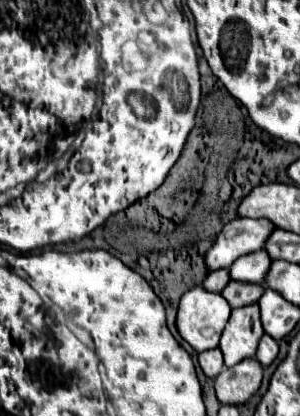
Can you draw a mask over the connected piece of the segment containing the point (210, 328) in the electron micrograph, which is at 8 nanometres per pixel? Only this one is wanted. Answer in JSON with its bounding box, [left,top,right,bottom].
[177,286,229,352]

